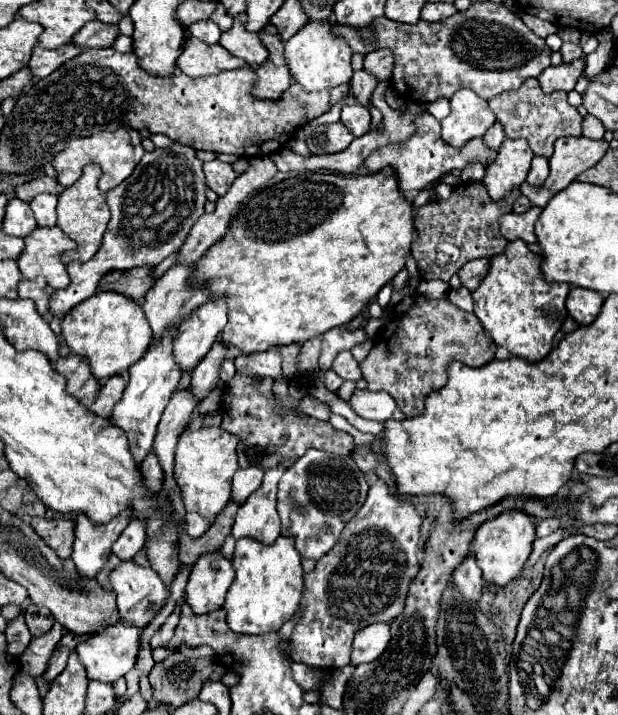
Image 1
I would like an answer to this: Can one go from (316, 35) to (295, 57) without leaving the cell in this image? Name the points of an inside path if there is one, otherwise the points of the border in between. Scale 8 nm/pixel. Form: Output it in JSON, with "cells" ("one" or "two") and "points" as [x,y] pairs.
{"cells":"one","points":[[310,48]]}

